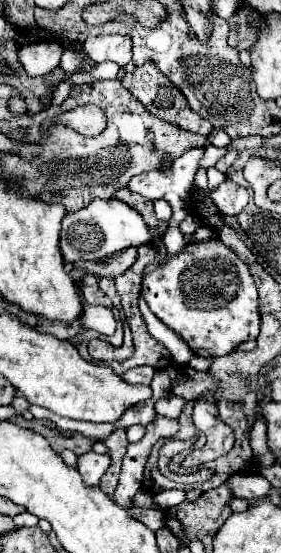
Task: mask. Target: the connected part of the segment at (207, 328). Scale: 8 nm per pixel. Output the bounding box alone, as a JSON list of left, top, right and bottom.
[141,240,261,358]

